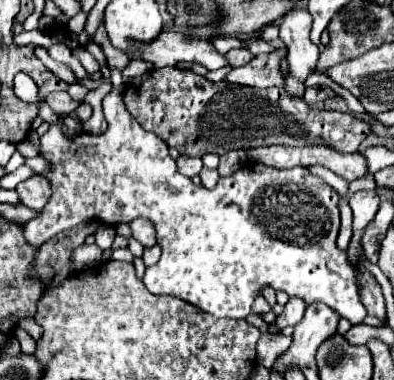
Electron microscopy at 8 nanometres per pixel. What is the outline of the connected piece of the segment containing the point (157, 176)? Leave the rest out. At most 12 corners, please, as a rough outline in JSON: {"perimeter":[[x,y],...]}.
{"perimeter":[[104,96],[40,138],[24,236],[148,218],[156,296],[246,318],[268,286],[352,324],[340,196],[304,166],[194,186]]}

